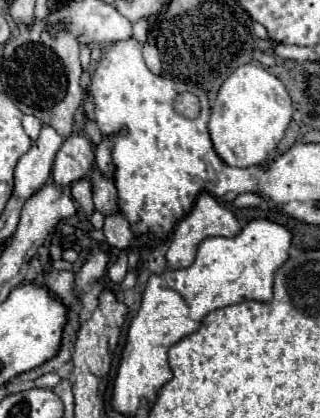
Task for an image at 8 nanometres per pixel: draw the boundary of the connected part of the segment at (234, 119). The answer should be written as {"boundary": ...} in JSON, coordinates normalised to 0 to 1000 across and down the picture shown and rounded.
{"boundary":[[[747,158],[684,211],[653,287],[653,321],[678,368],[716,397],[822,392],[866,354],[916,278],[916,244],[884,196],[822,158]]]}

